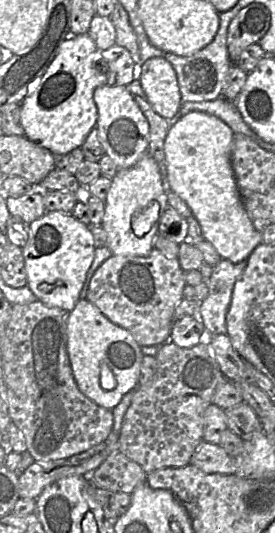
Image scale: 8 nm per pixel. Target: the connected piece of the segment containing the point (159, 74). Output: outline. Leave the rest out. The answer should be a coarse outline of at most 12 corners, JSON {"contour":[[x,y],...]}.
{"contour":[[142,63],[140,83],[152,109],[172,119],[182,105],[173,66]]}

